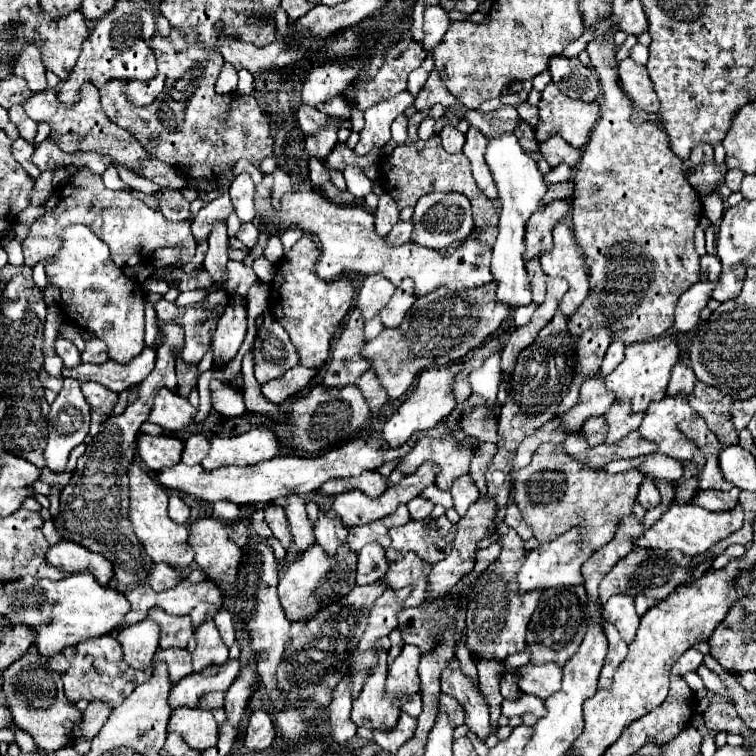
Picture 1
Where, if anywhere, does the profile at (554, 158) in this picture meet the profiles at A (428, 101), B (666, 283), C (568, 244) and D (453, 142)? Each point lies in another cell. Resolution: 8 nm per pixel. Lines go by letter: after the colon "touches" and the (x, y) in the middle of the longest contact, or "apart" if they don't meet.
A: apart
B: touches (579, 158)
C: apart
D: apart

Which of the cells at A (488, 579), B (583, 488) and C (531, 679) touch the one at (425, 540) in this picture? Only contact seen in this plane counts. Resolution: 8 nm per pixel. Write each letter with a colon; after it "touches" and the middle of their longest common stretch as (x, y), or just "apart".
A: apart
B: apart
C: apart

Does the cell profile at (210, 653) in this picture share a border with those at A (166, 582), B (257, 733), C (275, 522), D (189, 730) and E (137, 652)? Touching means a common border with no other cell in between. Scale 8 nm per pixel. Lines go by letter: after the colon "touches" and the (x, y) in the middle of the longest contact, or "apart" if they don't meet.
A: apart
B: apart
C: apart
D: apart
E: apart

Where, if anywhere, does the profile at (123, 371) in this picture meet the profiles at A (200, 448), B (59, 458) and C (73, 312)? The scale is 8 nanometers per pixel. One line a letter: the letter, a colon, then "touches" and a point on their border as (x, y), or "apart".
A: apart
B: touches (73, 378)
C: touches (129, 360)

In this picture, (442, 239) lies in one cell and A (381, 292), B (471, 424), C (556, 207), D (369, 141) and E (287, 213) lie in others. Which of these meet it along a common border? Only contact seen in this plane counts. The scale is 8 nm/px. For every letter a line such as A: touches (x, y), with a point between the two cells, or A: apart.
A: apart
B: apart
C: apart
D: apart
E: touches (440, 249)

